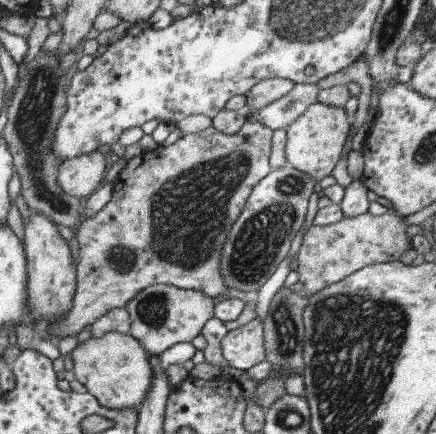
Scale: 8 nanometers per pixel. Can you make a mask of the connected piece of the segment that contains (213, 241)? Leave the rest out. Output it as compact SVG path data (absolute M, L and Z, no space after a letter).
M285 78L263 79L257 83L250 92L250 101L243 110L244 122L237 133L225 135L210 125L200 132L179 136L167 147L159 145L125 162L113 181L109 201L93 217L79 221L73 232L78 243L79 257L75 267L75 291L69 311L47 327L47 333L54 344L65 337L77 335L111 309L124 307L148 285L165 284L181 289L195 289L211 299L223 297L227 287L219 273L219 253L227 231L241 213L253 186L270 170L268 157L272 131L247 117L289 93L294 84Z

